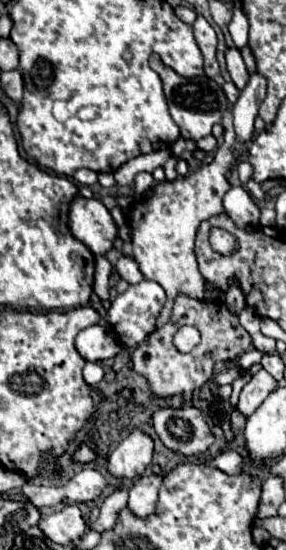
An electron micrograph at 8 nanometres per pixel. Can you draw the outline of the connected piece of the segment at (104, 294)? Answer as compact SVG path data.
M98 256L96 258L96 294L102 298L102 300L108 300L108 278L112 274L112 264L104 258L104 256Z

